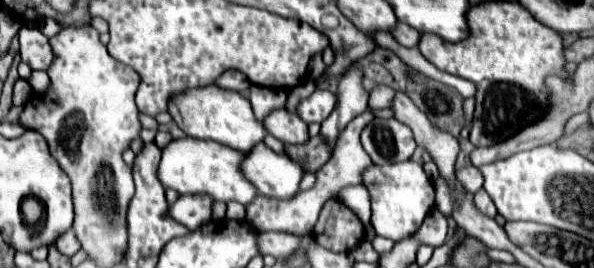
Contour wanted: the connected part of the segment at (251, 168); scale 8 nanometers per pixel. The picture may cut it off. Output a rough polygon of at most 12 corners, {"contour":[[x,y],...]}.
{"contour":[[258,144],[244,174],[260,194],[290,200],[304,170],[286,154]]}

